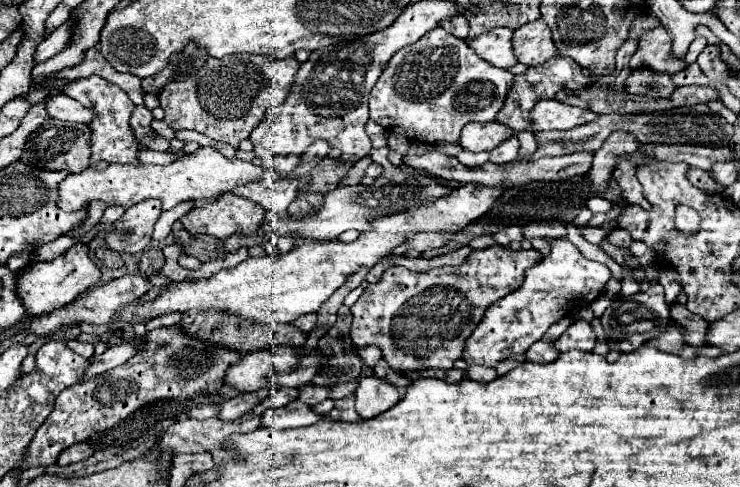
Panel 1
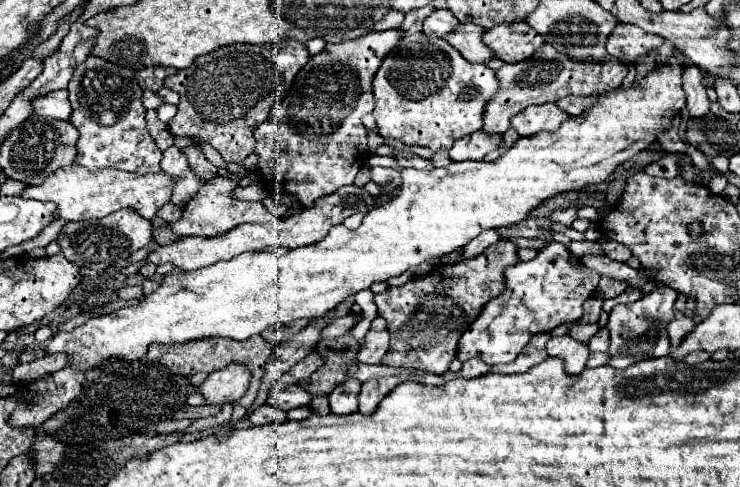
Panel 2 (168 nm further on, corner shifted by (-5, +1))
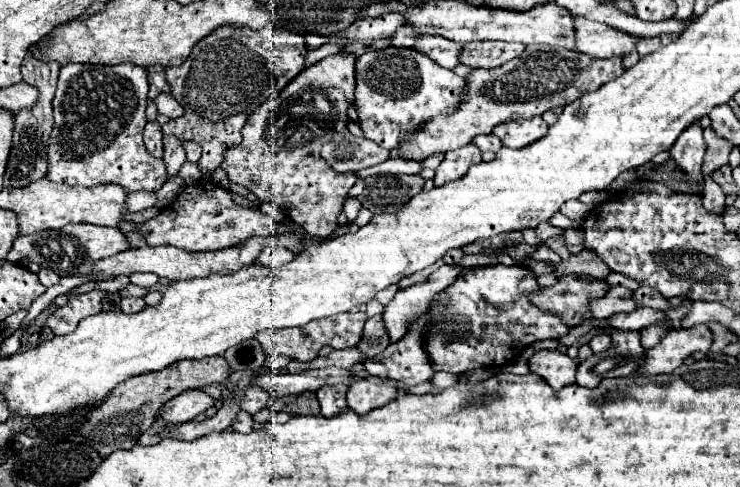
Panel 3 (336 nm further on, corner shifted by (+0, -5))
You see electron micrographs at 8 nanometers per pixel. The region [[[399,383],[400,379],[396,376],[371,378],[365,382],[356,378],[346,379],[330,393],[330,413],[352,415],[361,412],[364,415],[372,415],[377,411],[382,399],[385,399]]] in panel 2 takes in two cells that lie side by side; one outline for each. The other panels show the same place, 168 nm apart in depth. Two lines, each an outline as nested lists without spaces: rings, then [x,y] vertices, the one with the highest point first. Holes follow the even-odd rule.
[[[387,376],[382,378],[371,378],[362,382],[362,390],[358,398],[359,412],[364,415],[372,415],[378,409],[378,405],[386,395],[392,392],[400,379],[396,376]]]
[[[349,378],[338,385],[330,393],[330,413],[334,415],[352,415],[359,412],[358,398],[362,390],[362,382],[356,378]]]

